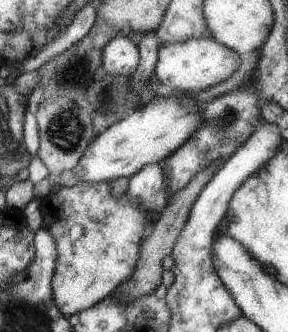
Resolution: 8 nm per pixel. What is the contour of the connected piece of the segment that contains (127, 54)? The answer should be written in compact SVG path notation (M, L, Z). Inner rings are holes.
M117 36L104 49L102 71L112 76L131 78L138 71L142 57L133 37Z

